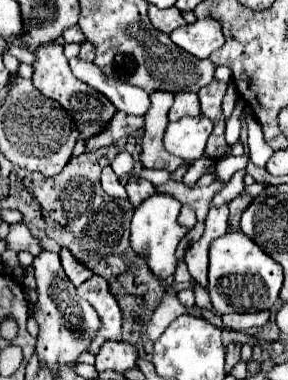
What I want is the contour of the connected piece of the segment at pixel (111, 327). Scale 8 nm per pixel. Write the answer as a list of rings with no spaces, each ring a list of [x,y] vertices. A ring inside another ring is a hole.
[[[92,275],[88,281],[78,285],[76,291],[96,307],[104,323],[104,329],[100,329],[100,335],[96,335],[90,353],[96,355],[106,341],[122,341],[122,309],[118,305],[118,299],[110,291],[108,279],[104,279],[102,275]]]

